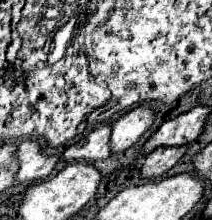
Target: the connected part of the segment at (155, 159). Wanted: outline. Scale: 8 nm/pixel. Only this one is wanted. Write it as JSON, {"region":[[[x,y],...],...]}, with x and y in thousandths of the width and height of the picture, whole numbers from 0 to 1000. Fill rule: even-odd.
{"region":[[[750,668],[712,686],[684,714],[684,741],[665,759],[665,805],[684,814],[741,814],[778,795],[863,705],[882,695],[882,668]]]}

